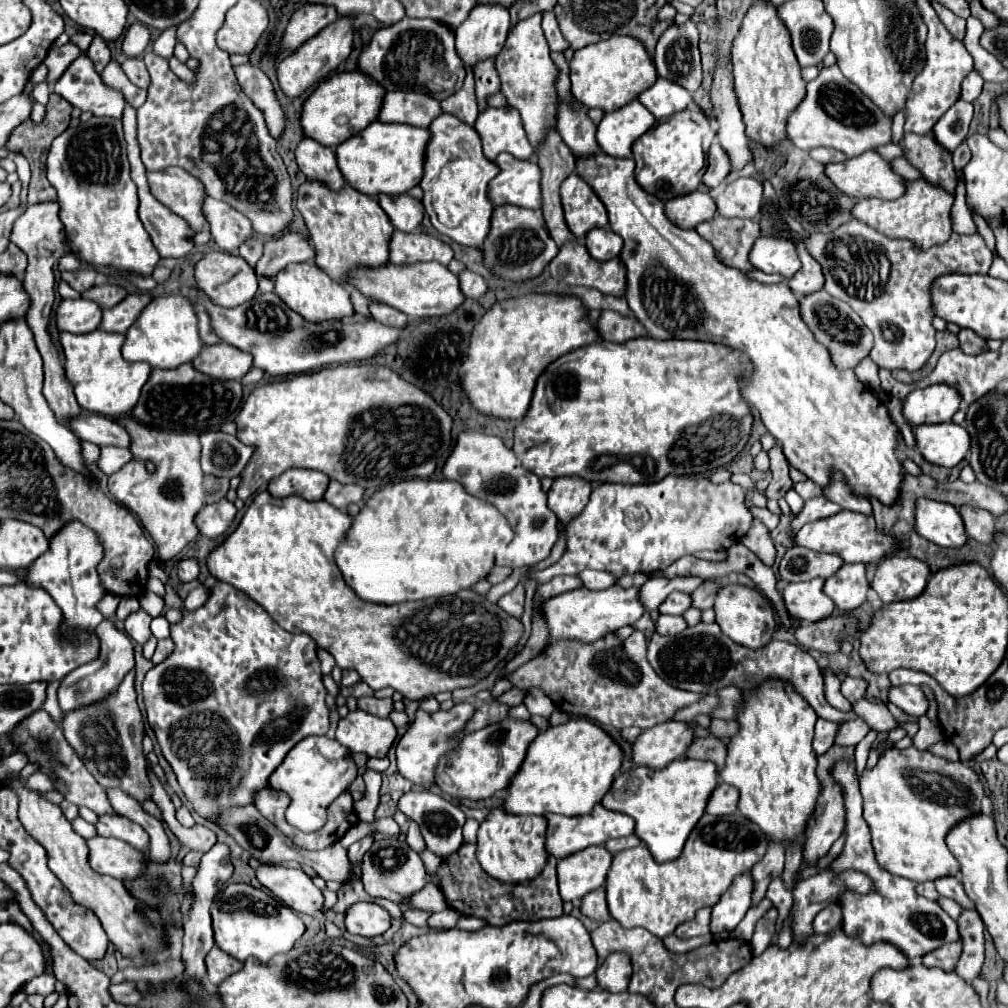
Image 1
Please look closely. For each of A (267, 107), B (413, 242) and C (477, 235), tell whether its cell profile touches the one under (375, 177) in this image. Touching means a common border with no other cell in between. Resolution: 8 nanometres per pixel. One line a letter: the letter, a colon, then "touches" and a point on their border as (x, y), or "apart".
A: apart
B: apart
C: touches (425, 156)

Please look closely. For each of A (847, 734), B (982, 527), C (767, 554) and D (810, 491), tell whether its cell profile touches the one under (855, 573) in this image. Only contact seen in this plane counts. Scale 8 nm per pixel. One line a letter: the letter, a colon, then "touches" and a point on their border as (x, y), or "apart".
A: apart
B: apart
C: apart
D: apart

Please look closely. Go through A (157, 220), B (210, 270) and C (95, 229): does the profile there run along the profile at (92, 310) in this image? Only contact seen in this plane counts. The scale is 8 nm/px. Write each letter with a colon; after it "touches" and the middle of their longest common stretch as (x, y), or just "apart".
A: apart
B: apart
C: apart

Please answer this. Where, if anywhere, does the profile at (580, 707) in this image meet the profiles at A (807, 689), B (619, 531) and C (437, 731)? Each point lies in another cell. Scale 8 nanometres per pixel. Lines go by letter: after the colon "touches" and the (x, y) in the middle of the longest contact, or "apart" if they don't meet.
A: touches (658, 674)
B: apart
C: apart

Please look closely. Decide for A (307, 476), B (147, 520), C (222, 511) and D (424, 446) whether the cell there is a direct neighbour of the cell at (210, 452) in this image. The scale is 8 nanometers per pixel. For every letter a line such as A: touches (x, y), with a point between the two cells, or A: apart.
A: apart
B: touches (200, 465)
C: apart
D: touches (250, 455)

